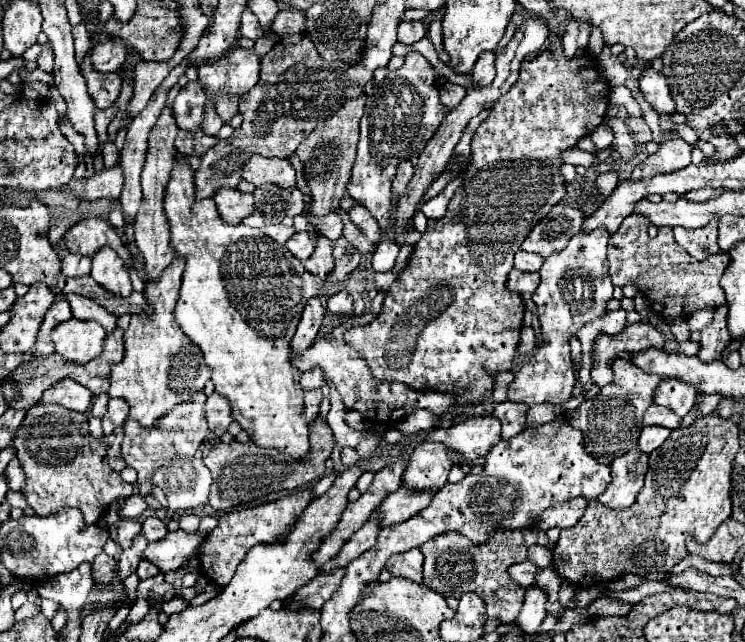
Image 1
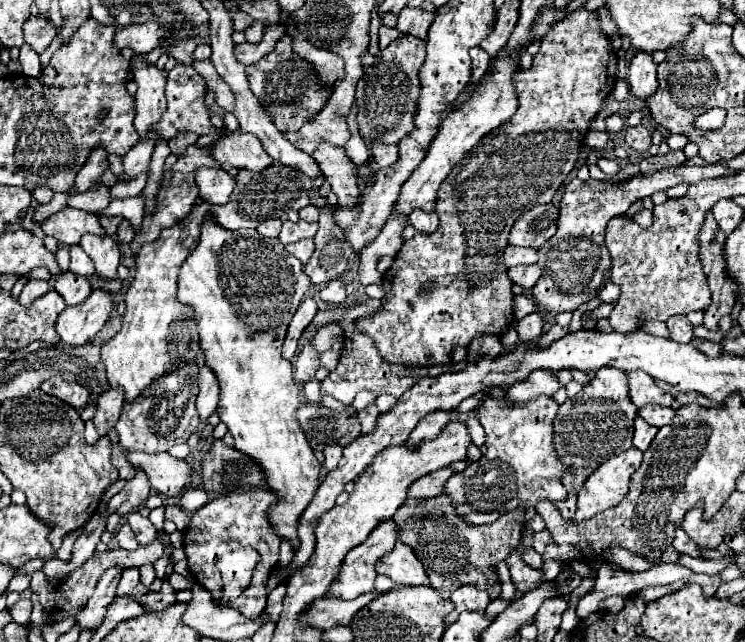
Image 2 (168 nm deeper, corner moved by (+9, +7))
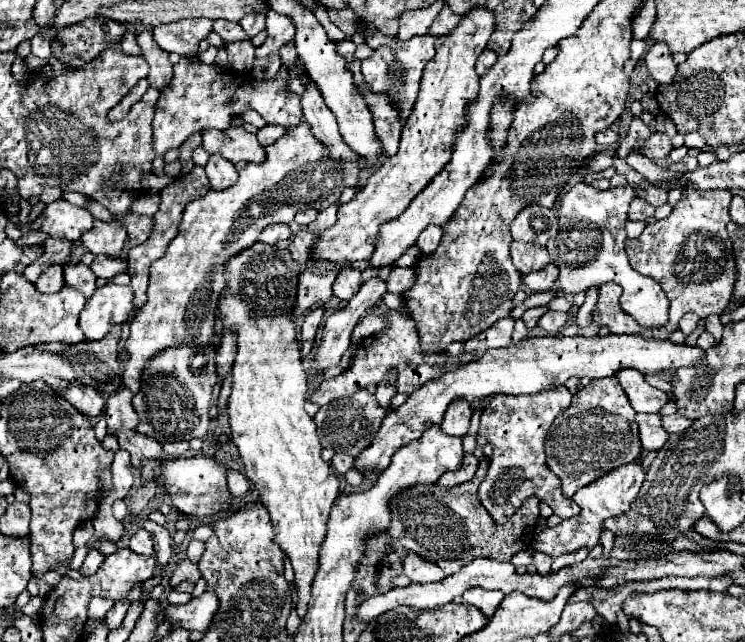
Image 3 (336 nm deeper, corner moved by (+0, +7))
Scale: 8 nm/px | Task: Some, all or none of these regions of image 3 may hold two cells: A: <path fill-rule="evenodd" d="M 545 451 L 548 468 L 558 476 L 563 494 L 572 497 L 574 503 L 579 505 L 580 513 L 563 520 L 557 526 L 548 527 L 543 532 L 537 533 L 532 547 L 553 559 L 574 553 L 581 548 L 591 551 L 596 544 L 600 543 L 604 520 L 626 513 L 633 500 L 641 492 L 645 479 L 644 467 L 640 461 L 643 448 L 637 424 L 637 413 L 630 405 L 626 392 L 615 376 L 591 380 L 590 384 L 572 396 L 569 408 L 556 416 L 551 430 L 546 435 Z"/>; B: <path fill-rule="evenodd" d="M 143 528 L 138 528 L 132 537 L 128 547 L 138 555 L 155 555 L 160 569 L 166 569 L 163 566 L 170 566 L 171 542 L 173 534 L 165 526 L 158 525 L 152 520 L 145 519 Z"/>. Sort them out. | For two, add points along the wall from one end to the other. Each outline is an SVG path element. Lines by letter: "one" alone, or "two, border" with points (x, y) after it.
A: two, border (639, 460), (627, 461), (610, 469), (580, 488), (573, 497)
B: two, border (143, 527), (151, 537), (152, 548), (155, 554)

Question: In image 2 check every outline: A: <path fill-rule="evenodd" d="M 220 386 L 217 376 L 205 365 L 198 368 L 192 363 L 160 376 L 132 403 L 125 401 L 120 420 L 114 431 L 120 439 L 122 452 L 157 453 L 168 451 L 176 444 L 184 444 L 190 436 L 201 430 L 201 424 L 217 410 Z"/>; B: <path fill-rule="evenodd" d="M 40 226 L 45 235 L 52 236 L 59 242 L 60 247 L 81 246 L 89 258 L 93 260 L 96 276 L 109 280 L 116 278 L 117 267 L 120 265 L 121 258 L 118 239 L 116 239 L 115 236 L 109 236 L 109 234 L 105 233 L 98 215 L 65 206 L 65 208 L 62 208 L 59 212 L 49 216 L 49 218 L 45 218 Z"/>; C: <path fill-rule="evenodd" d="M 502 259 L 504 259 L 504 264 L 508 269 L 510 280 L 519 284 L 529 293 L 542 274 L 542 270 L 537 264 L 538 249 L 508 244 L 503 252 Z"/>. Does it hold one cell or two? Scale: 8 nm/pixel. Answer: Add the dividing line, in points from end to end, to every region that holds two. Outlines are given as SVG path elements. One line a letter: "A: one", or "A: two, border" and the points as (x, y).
A: two, border (199, 368), (196, 377), (197, 394), (195, 407), (201, 423)
B: two, border (104, 233), (87, 232), (78, 240), (78, 244)
C: two, border (536, 263), (512, 265), (507, 268)

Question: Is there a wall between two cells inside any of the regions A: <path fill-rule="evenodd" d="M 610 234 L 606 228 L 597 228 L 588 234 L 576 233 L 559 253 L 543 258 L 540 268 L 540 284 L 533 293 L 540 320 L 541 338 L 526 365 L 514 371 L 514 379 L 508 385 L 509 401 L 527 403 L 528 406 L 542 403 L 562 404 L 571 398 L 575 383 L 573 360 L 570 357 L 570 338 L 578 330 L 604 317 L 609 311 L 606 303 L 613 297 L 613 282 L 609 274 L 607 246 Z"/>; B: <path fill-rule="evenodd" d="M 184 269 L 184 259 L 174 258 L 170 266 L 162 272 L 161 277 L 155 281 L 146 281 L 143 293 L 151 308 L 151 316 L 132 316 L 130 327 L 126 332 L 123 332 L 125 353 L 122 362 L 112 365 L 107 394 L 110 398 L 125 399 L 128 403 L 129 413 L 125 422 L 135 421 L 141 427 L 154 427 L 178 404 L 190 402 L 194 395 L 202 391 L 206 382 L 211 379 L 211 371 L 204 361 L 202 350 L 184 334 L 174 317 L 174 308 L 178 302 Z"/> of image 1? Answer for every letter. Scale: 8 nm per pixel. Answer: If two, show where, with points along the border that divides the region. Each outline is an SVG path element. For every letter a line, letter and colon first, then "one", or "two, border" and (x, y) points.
A: one
B: one

